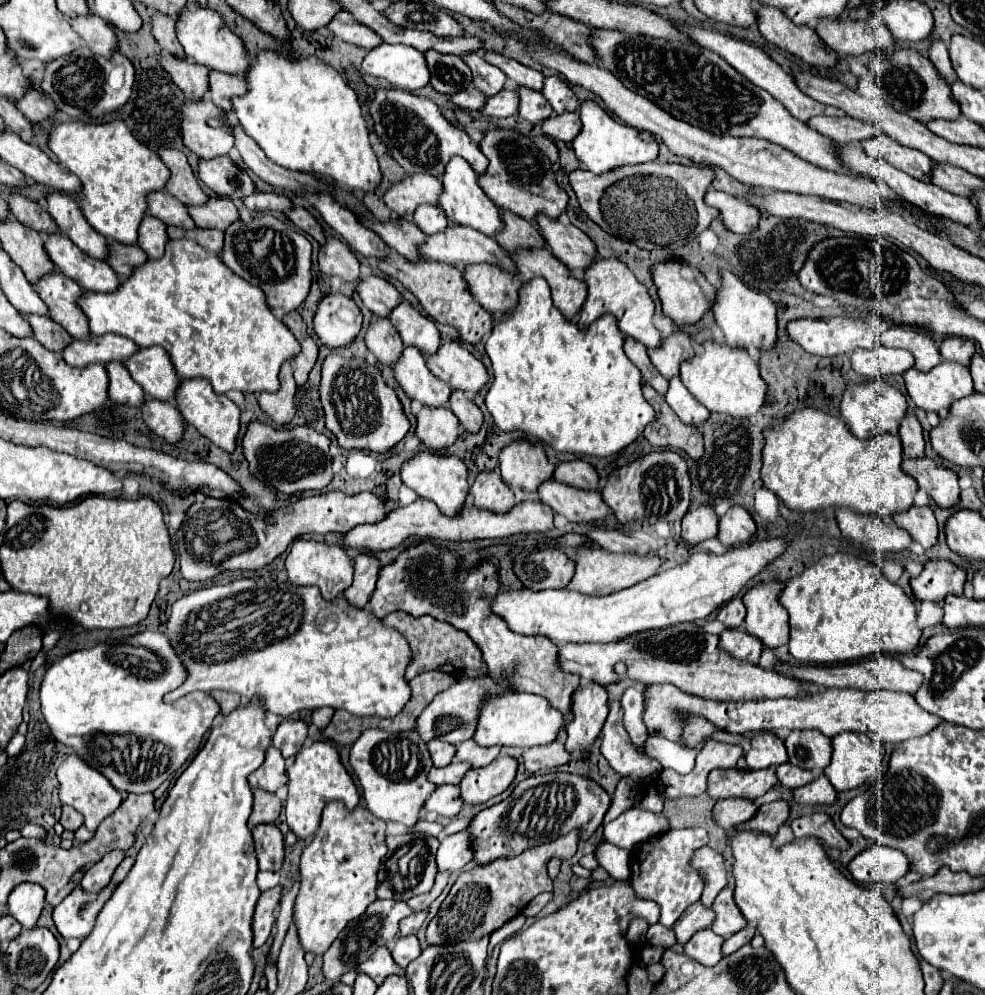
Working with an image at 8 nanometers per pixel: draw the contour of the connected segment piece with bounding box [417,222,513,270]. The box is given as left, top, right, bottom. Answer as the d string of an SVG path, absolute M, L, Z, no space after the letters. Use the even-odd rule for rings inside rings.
M449 222L449 226L443 230L443 232L437 232L437 234L431 234L425 238L425 242L421 242L419 246L419 252L431 260L439 260L439 262L445 262L445 264L481 264L481 262L489 262L489 264L497 264L501 268L507 268L507 270L513 270L513 262L511 258L507 256L507 252L503 252L503 248L499 248L499 244L489 238L487 234L475 230L475 228L467 228L467 226L461 226L461 224L453 224Z

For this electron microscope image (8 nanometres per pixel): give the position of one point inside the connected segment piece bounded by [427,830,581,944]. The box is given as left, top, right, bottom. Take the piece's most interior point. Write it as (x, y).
(482, 899)

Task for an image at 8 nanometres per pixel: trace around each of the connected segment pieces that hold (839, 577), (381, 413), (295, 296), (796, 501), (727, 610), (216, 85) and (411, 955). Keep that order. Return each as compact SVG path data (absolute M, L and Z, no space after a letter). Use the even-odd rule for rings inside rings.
M847 552L823 556L801 576L791 578L783 588L779 600L789 612L789 652L801 664L839 664L859 660L875 652L909 654L919 646L921 630L917 626L917 608L913 600L903 592L899 584L889 582L877 564Z
M333 352L323 360L319 400L325 412L325 426L335 434L341 448L387 452L409 430L403 406L395 390L383 380L381 370L355 356Z
M261 214L251 222L237 220L225 230L225 244L219 258L243 280L259 286L267 296L267 306L275 314L295 310L309 294L311 286L311 244L289 222L273 214Z
M801 408L791 412L775 428L765 428L761 480L787 508L817 512L825 508L849 506L859 514L897 514L913 506L917 482L903 472L901 440L883 432L869 440L859 440L847 424L827 412Z
M737 596L737 598L733 598L731 602L727 602L727 604L719 610L717 618L719 618L727 628L739 628L739 626L743 624L743 620L745 620L743 600Z
M209 72L209 96L225 112L231 112L231 96L243 96L247 82L243 76L233 76L225 72Z
M411 934L411 936L399 936L391 952L393 952L395 962L397 962L401 968L407 968L407 964L421 954L419 938L417 938L415 934Z

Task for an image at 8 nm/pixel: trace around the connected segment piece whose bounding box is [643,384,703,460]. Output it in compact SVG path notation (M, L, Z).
M643 384L645 400L655 408L655 420L647 424L643 436L649 444L659 448L677 448L687 452L693 460L703 456L703 436L701 430L685 424L679 416L669 408L665 398L655 392L649 384Z

